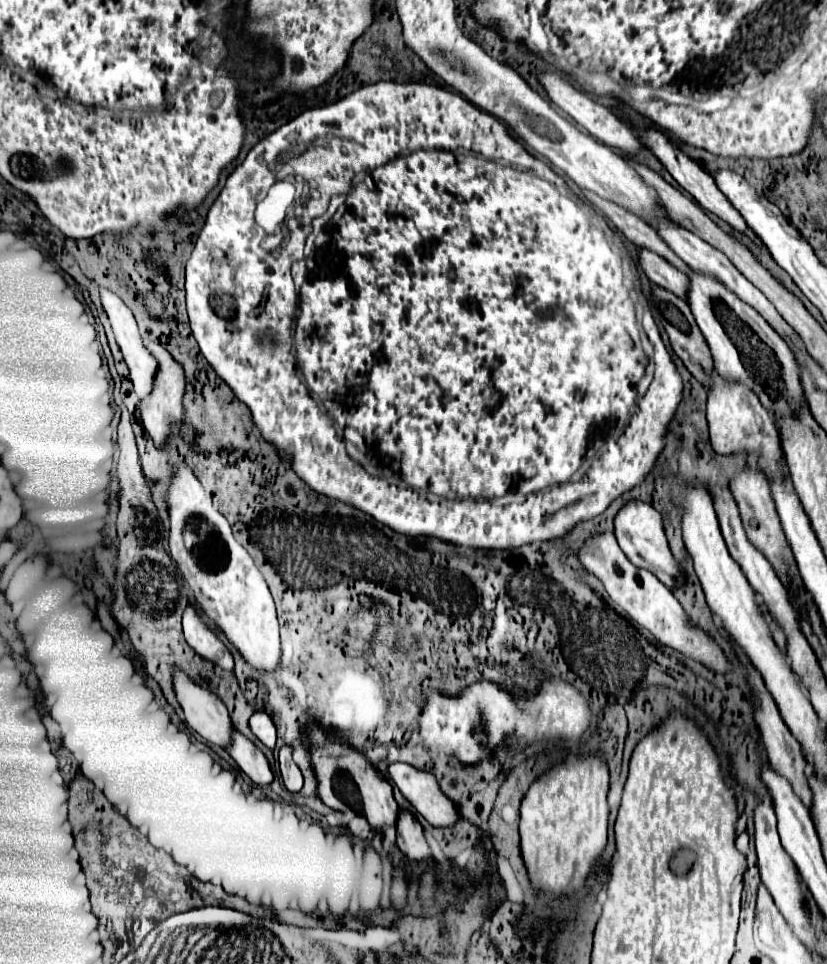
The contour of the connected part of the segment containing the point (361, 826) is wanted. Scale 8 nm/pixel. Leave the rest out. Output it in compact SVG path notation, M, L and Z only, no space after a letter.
M355 816L347 824L347 832L351 836L357 836L357 838L369 838L371 836L371 828L369 828L369 824L367 824L367 820L363 816Z

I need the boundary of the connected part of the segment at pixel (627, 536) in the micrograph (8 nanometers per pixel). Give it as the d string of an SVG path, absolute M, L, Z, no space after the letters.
M629 500L615 516L615 536L621 550L635 566L651 570L667 588L677 584L681 576L681 568L671 556L671 550L663 532L663 524L661 524L661 514L651 504L641 500Z

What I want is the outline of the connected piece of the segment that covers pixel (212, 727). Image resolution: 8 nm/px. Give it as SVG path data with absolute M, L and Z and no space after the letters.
M175 670L175 694L185 712L189 728L199 732L207 742L227 750L231 746L231 720L225 704L207 688L197 686L183 672Z

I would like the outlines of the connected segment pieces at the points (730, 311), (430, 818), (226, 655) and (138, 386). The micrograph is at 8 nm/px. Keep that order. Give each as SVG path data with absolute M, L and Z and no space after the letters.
M691 270L687 276L689 276L687 304L697 320L699 330L703 332L709 344L715 370L725 378L747 384L773 416L793 412L799 398L805 402L797 362L789 346L783 342L783 338L739 296L723 288L717 278L705 276L699 270Z
M391 764L387 776L431 826L451 826L459 820L459 814L455 814L457 808L441 792L433 774L421 772L409 764Z
M187 606L183 614L183 634L187 644L199 654L201 658L207 658L209 662L215 662L221 670L233 672L233 656L227 650L227 646L217 638L215 630L209 628L199 616L197 608Z
M99 288L99 298L101 298L105 314L109 316L115 340L129 366L135 392L139 394L139 398L143 398L147 396L147 390L151 388L151 380L157 372L157 362L143 346L143 340L137 330L137 322L131 310L121 302L121 298L109 292L107 288Z

